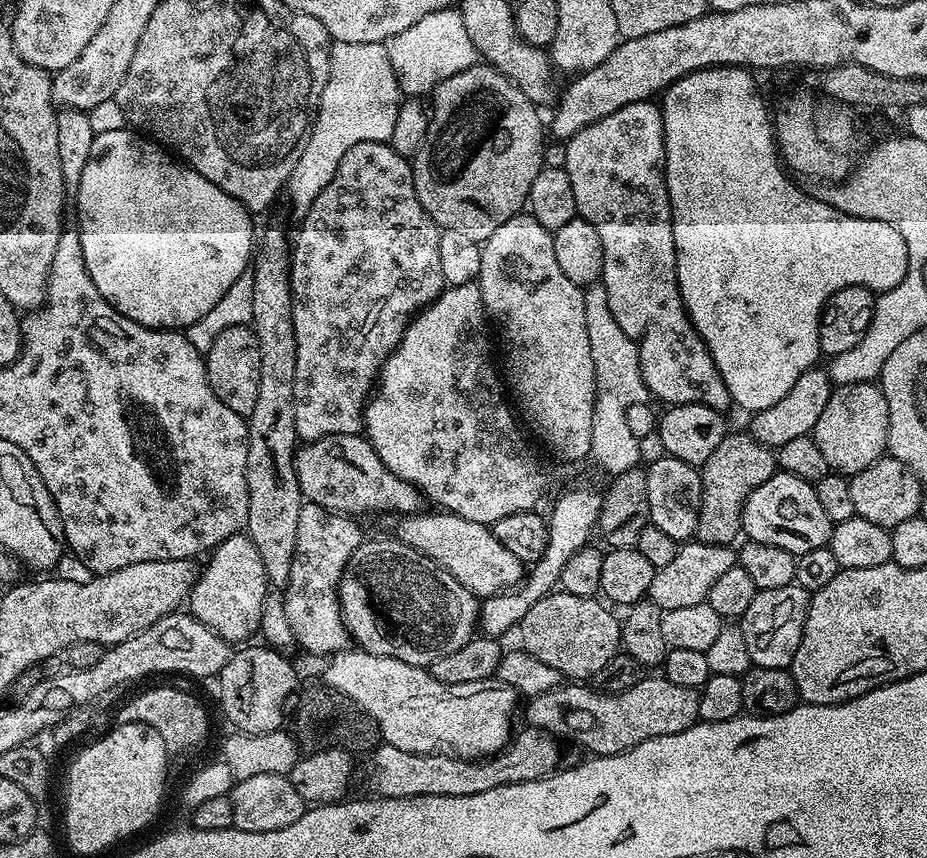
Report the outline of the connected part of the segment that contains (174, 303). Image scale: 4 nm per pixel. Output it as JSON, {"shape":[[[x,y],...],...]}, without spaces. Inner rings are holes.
{"shape":[[[123,127],[108,128],[105,132],[97,131],[94,142],[90,146],[90,158],[86,158],[86,170],[82,170],[80,185],[74,194],[76,220],[80,223],[78,231],[82,242],[82,258],[86,262],[86,270],[90,274],[94,286],[98,286],[98,294],[102,294],[102,298],[106,298],[106,302],[110,302],[110,306],[114,306],[114,310],[118,310],[126,318],[147,328],[185,330],[192,323],[198,322],[204,314],[209,313],[217,305],[218,300],[226,294],[226,290],[229,290],[230,286],[237,282],[239,276],[249,271],[254,260],[253,217],[248,209],[243,208],[234,198],[230,198],[230,194],[218,190],[218,186],[214,186],[214,182],[202,178],[202,174],[198,174],[179,159],[173,158],[155,140],[131,127]]]}

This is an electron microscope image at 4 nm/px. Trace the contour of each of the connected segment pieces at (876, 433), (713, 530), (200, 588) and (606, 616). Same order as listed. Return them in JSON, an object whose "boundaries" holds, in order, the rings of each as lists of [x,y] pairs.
{"boundaries":[[[[879,383],[833,387],[830,402],[826,402],[826,410],[822,410],[818,417],[818,426],[814,426],[811,438],[818,450],[822,450],[822,458],[826,458],[829,469],[845,478],[866,470],[866,466],[885,455],[888,447],[888,407]]],[[[729,431],[718,442],[714,454],[706,458],[704,464],[699,465],[700,473],[700,513],[695,539],[702,544],[737,543],[736,535],[741,535],[744,523],[742,510],[746,506],[746,498],[762,486],[778,470],[776,452],[758,442],[747,431]]],[[[237,534],[213,548],[207,560],[208,565],[203,565],[186,601],[187,611],[230,646],[243,645],[259,633],[262,602],[270,595],[266,566],[262,566],[258,546],[254,546],[247,534]]],[[[553,590],[534,602],[534,606],[526,610],[526,618],[519,622],[523,651],[538,658],[538,662],[546,662],[546,666],[554,666],[561,677],[576,682],[587,681],[621,651],[621,621],[611,610],[607,603],[591,596],[578,598],[574,594]]]]}

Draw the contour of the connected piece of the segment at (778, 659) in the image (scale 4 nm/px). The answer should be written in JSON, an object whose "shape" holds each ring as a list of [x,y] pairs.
{"shape":[[[795,582],[778,586],[778,590],[757,591],[754,602],[750,602],[746,614],[739,621],[739,626],[746,638],[746,650],[750,650],[750,658],[755,667],[791,669],[794,654],[798,654],[798,642],[802,642],[809,599],[809,592]]]}

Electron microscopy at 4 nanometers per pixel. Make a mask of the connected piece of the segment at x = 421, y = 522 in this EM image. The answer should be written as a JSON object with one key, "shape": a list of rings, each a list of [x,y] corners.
{"shape":[[[431,511],[401,515],[397,519],[400,521],[396,524],[395,539],[426,554],[426,558],[454,574],[454,578],[458,578],[458,582],[462,582],[462,586],[466,586],[466,590],[473,592],[477,598],[507,592],[524,579],[526,566],[514,558],[514,554],[510,554],[510,550],[506,550],[498,538],[494,538],[489,525],[470,522],[466,518],[455,516],[453,512]]]}

